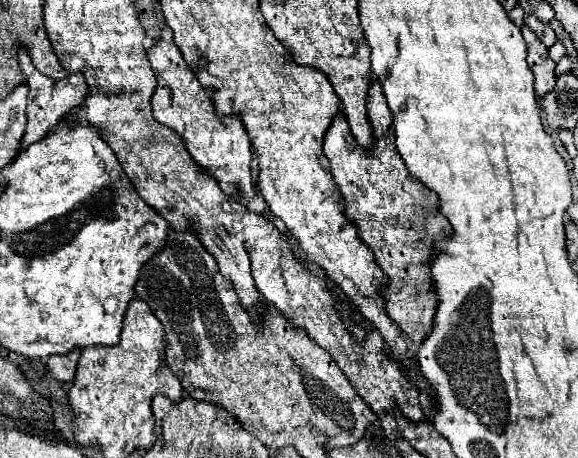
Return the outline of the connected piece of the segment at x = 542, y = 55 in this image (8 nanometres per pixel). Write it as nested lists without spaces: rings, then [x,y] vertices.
[[[527,24],[521,26],[521,32],[529,52],[527,62],[535,74],[535,92],[543,96],[555,88],[555,62],[549,58],[549,50],[541,42],[541,38]]]

